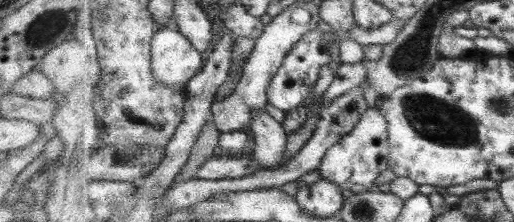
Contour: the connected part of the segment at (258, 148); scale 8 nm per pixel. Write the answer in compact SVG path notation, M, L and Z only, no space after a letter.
M264 108L252 112L251 115L250 130L255 143L251 155L266 169L274 169L286 163L283 157L289 135L284 131L282 122L276 121Z

